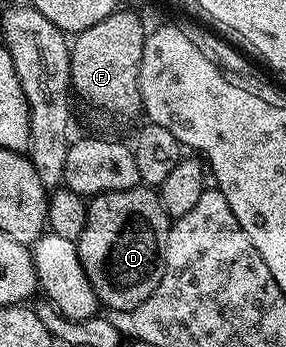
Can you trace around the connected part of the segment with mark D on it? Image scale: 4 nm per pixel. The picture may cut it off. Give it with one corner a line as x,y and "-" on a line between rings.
134,186
128,190
96,194
87,202
87,219
85,228
78,240
81,268
85,268
85,276
89,276
89,284
93,284
93,292
99,297
100,307
111,310
130,312
137,309
161,284
163,279
163,257
165,244
169,240
172,219
163,211
163,201
152,187

